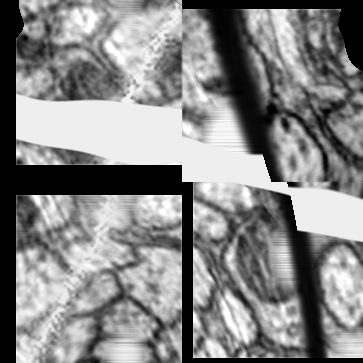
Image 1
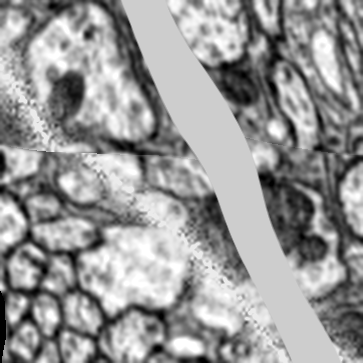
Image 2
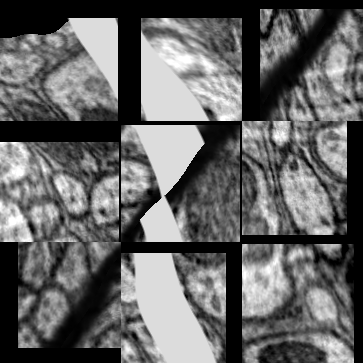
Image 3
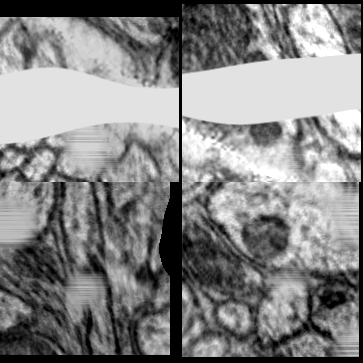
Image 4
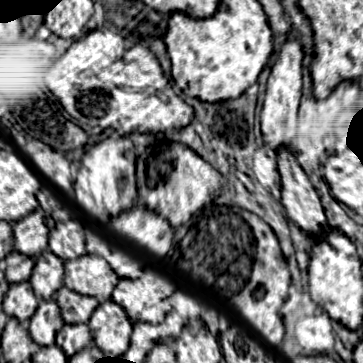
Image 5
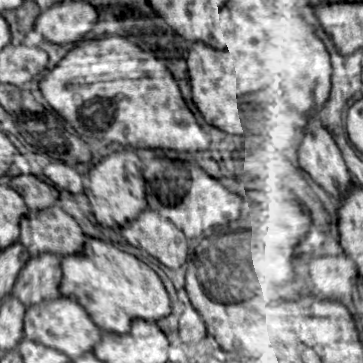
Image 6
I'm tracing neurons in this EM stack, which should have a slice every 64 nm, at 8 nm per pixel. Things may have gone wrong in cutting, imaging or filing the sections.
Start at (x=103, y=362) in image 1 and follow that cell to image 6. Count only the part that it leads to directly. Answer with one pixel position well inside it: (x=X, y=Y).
(x=42, y=361)

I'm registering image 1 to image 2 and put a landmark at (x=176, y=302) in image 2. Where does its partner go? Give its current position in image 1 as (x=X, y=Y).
(x=208, y=299)

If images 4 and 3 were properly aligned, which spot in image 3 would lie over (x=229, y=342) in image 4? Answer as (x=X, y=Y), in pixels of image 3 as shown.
(x=63, y=210)

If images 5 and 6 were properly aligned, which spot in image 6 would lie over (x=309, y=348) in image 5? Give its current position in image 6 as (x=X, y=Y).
(x=325, y=291)

